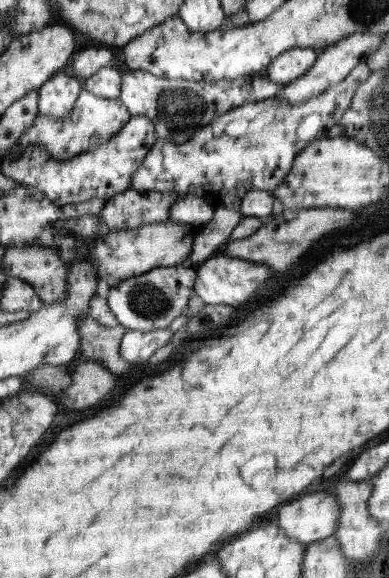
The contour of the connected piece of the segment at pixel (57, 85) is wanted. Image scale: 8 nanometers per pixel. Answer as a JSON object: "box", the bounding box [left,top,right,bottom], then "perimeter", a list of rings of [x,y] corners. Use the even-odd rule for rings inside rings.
{"box":[39,72,83,119],"perimeter":[[[68,72],[49,79],[40,87],[39,115],[65,119],[76,108],[76,100],[83,89],[82,80],[69,75]]]}

